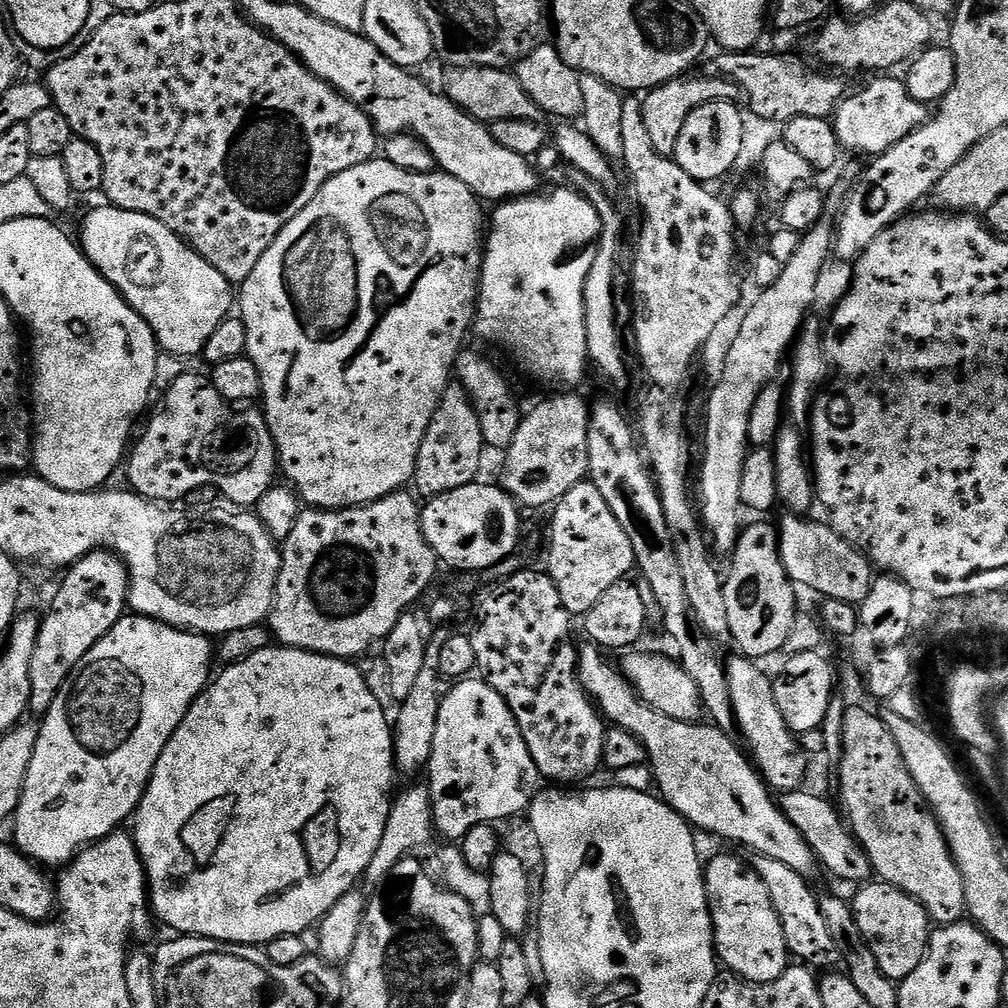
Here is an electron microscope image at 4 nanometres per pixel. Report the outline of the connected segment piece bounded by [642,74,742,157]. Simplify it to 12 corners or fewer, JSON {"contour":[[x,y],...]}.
{"contour":[[688,74],[643,97],[658,154],[675,157],[688,115],[706,102],[736,104],[740,88]]}

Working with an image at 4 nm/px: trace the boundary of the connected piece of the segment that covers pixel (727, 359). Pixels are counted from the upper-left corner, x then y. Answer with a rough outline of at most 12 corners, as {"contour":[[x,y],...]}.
{"contour":[[819,220],[728,344],[704,408],[694,504],[742,531],[750,410],[812,308],[836,229]]}

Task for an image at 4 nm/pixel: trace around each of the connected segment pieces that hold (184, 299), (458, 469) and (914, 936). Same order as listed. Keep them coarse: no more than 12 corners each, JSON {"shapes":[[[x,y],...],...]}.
{"shapes":[[[111,206],[84,256],[172,356],[196,356],[234,285],[178,234]],[[450,382],[416,459],[417,497],[473,483],[486,445],[472,397]],[[868,882],[852,916],[882,974],[914,974],[930,917],[891,884]]]}

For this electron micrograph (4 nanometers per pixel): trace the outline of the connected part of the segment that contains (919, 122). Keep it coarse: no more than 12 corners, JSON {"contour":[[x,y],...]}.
{"contour":[[903,79],[845,95],[841,149],[881,156],[930,118]]}

